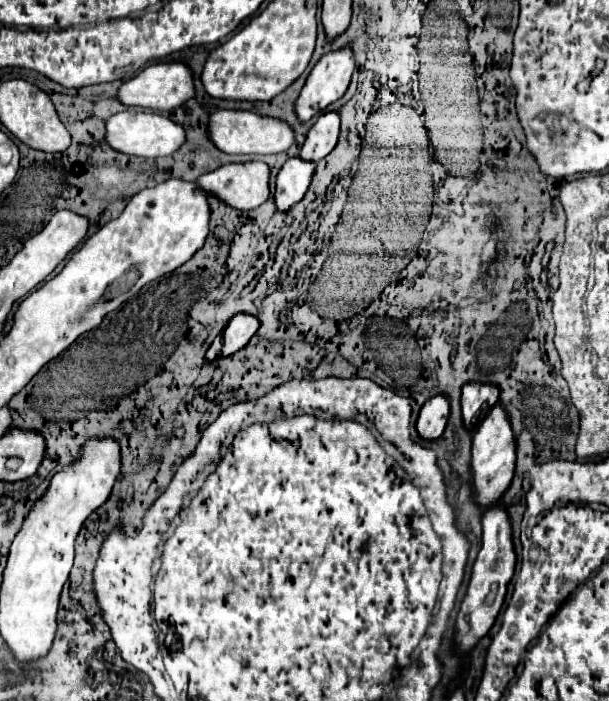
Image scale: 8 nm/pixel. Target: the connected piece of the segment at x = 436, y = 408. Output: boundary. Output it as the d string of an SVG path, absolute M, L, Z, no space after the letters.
M434 396L428 400L418 414L416 432L424 440L436 440L442 436L446 428L446 416L450 414L450 406L446 404L446 396Z

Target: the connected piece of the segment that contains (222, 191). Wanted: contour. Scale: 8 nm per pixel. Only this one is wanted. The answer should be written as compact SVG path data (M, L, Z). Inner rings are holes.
M264 162L226 164L196 180L208 196L216 196L230 208L252 210L268 200L270 170Z

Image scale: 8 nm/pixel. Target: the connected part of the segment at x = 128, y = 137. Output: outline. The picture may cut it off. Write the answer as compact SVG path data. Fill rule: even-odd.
M124 110L106 120L106 134L104 140L106 144L128 156L140 156L140 158L158 158L158 156L170 156L174 154L180 146L182 140L186 138L186 132L178 128L170 118L154 112L138 112L138 110Z

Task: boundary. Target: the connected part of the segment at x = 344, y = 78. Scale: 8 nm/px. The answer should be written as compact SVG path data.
M350 48L324 54L308 74L306 84L294 102L296 118L300 122L306 122L338 98L342 98L350 84L352 72L354 54Z

